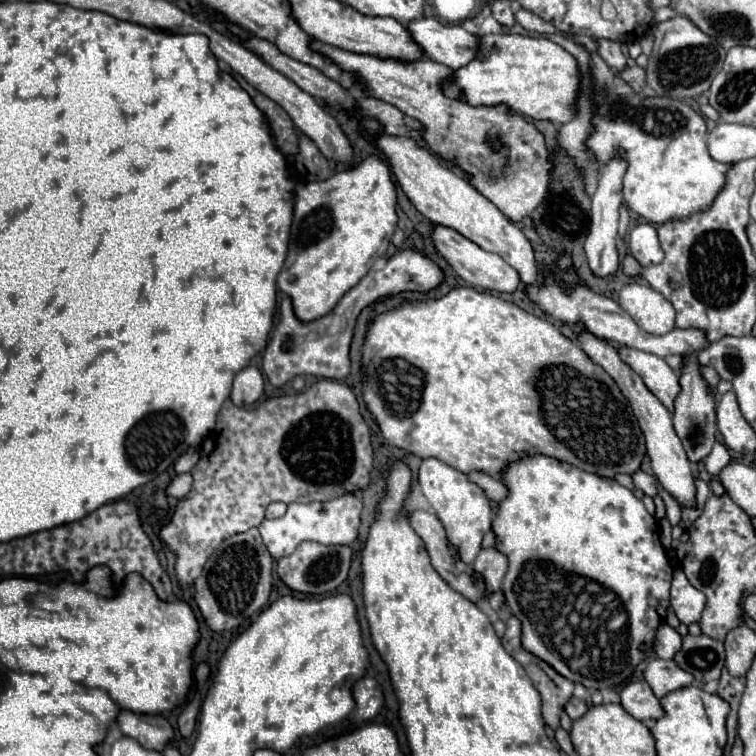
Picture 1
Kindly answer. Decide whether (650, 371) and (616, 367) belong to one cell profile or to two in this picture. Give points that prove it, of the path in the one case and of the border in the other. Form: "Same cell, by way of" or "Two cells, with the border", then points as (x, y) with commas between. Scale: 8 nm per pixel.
Two cells, with the border (618, 347), (621, 359), (637, 375), (641, 376), (647, 389), (672, 414)

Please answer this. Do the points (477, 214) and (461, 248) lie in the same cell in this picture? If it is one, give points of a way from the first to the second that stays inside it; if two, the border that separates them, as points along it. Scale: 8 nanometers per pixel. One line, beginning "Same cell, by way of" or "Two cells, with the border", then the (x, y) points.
Two cells, with the border (435, 225), (454, 229), (463, 237), (469, 239), (469, 241), (479, 245), (481, 249), (496, 253), (501, 257)

